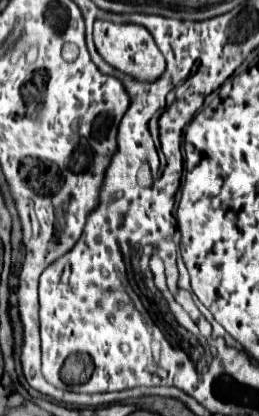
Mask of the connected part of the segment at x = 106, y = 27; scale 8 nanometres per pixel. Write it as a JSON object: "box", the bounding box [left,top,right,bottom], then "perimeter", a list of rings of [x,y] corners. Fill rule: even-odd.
{"box":[94,20,164,80],"perimeter":[[[96,20],[94,22],[94,44],[100,52],[100,56],[112,64],[114,68],[136,76],[138,80],[156,80],[164,68],[164,56],[158,50],[152,34],[140,26],[140,24],[118,24],[118,22],[110,22],[110,20]]]}

